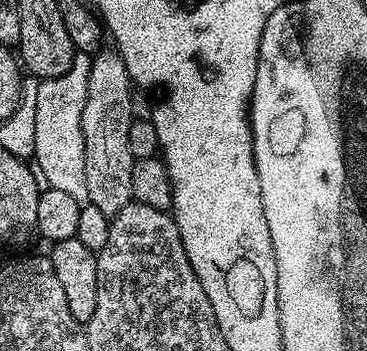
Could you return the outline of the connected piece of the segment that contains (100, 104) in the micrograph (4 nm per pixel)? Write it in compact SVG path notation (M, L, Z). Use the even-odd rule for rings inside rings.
M102 48L89 59L88 96L84 100L82 131L84 132L84 180L88 180L89 205L100 208L104 216L113 218L134 197L132 168L134 157L128 148L128 131L136 120L134 98L130 95L130 73L117 49Z

